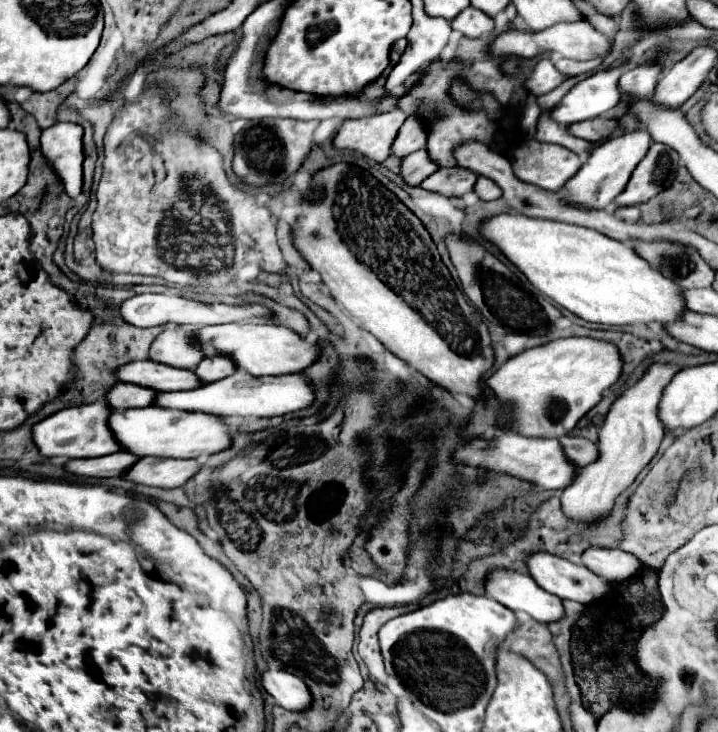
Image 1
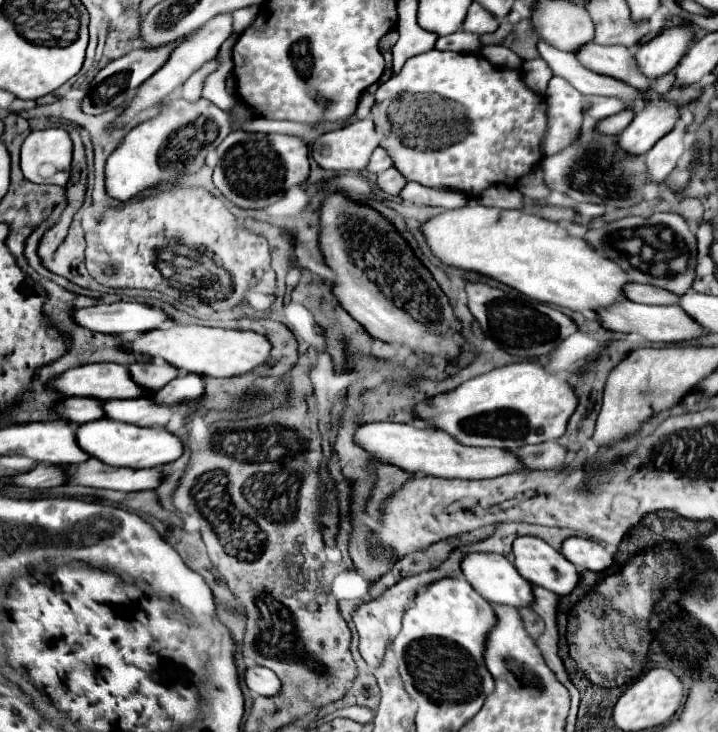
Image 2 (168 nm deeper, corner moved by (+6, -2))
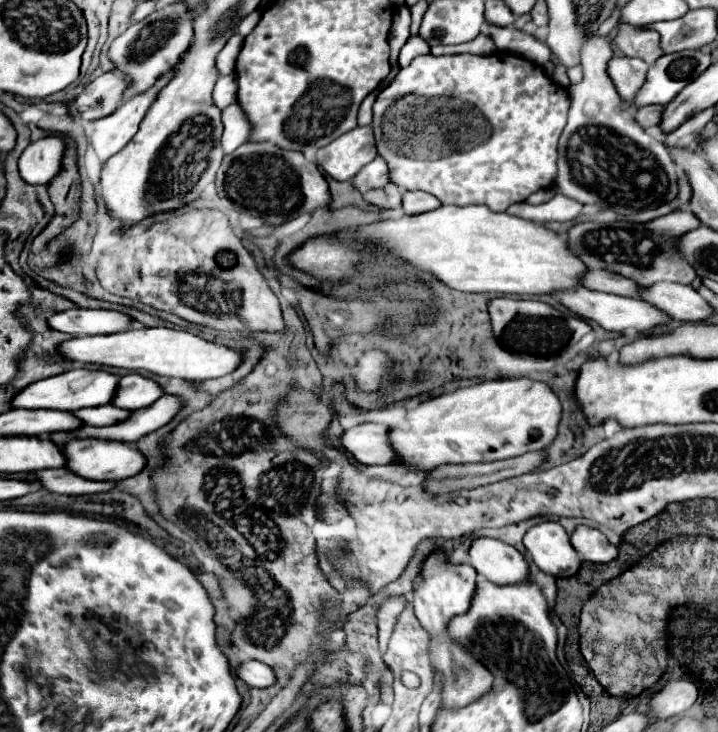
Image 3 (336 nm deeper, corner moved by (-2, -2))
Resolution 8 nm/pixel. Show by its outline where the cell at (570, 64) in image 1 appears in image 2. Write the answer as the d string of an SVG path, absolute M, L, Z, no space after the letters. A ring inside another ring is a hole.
M553 76L545 94L545 102L547 102L547 132L543 138L543 154L551 156L557 154L559 150L563 150L563 146L567 146L567 142L575 142L575 138L579 138L579 130L583 128L583 96L565 80L559 76Z

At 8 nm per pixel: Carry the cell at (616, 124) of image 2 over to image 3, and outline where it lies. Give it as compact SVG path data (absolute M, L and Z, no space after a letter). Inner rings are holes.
M641 106L635 114L635 120L643 128L653 128L653 126L659 126L661 114L663 114L663 106Z

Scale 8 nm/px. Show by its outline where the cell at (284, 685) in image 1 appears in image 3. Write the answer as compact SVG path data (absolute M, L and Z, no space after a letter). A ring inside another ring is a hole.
M243 662L237 668L237 676L253 688L267 688L275 682L275 672L263 662Z

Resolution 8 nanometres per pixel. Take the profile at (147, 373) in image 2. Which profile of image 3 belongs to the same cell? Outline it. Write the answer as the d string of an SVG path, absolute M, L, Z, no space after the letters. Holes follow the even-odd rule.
M127 374L119 380L117 392L115 392L111 404L121 410L133 412L133 410L151 406L157 398L161 398L161 394L163 394L163 390L151 378L143 378L139 374Z

